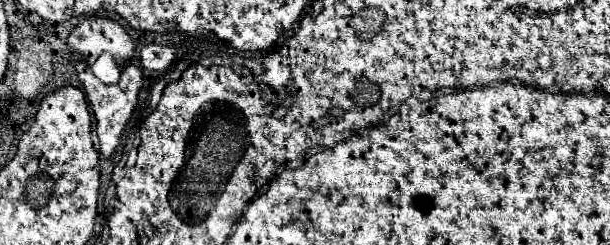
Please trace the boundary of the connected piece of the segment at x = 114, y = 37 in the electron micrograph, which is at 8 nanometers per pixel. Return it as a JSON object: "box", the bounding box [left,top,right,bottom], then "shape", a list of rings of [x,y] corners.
{"box":[67,17,135,67],"shape":[[[107,17],[83,19],[67,37],[67,47],[81,59],[97,61],[101,53],[115,55],[119,67],[131,63],[135,55],[135,41],[121,23]]]}

